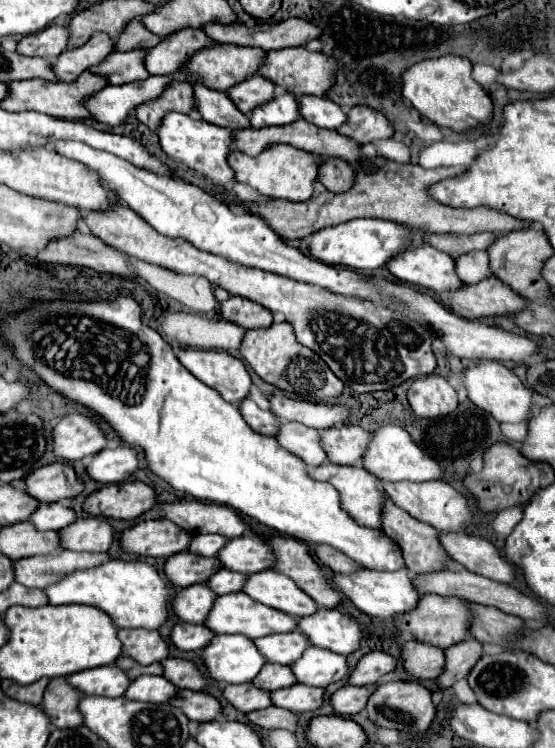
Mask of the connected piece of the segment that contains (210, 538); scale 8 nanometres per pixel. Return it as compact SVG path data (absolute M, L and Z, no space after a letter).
M194 535L188 551L204 557L216 557L226 543L228 539L224 539L224 535Z

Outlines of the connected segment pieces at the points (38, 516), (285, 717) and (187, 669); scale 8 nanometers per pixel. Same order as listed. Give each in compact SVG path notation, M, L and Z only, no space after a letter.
M40 503L40 507L32 513L32 525L40 531L60 531L76 521L76 513L70 505L58 503Z
M266 707L260 711L252 711L248 713L250 723L254 723L256 727L262 729L288 729L288 731L296 731L298 727L298 715L282 709L282 707Z
M170 657L162 663L162 667L164 667L164 677L172 681L178 689L192 689L192 691L210 689L208 677L202 673L202 669L194 661Z

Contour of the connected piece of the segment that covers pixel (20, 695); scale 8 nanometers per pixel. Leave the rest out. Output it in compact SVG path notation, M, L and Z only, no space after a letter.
M44 677L44 679L38 679L38 681L32 683L32 685L20 685L20 683L12 681L12 679L4 679L4 681L2 681L2 691L4 691L8 697L16 699L16 701L30 703L30 705L40 705L48 681L50 681L50 679Z

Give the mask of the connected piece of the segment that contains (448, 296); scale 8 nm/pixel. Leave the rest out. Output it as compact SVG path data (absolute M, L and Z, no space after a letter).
M488 277L472 285L464 283L458 289L438 293L438 297L456 315L466 319L506 315L516 307L524 307L524 297L508 291L508 287L504 287L504 283L500 283L496 277Z

